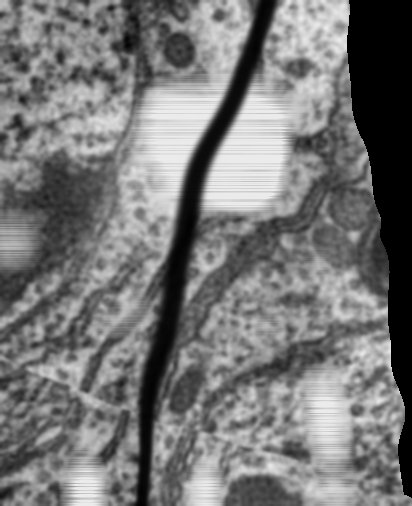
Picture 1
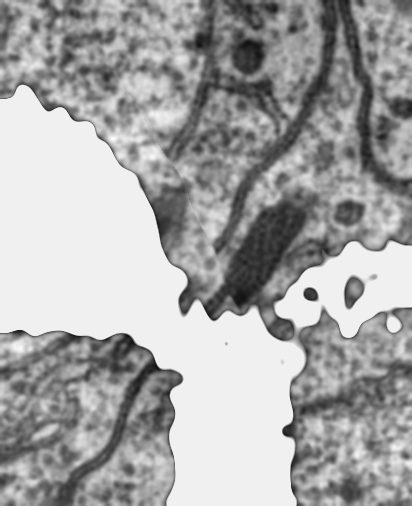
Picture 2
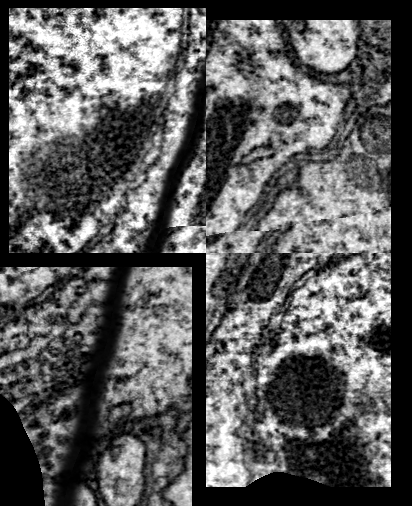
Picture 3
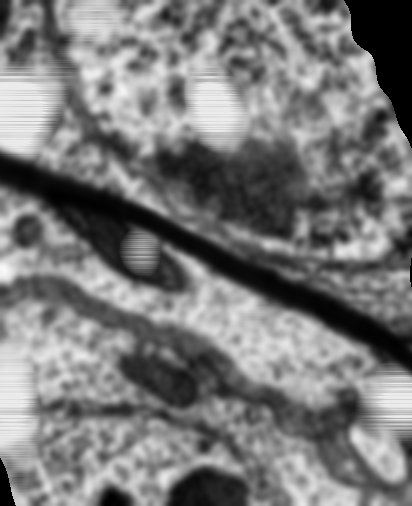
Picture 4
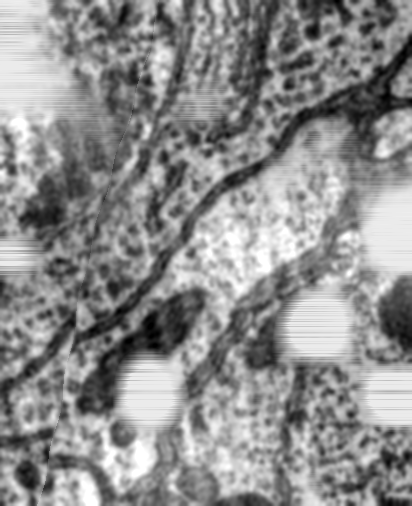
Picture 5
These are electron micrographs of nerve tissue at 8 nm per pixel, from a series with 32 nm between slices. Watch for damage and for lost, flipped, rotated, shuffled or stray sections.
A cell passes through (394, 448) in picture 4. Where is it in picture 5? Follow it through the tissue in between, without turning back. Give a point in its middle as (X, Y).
(392, 132)

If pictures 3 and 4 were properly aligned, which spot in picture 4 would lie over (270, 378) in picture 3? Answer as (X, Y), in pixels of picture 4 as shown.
(229, 472)

